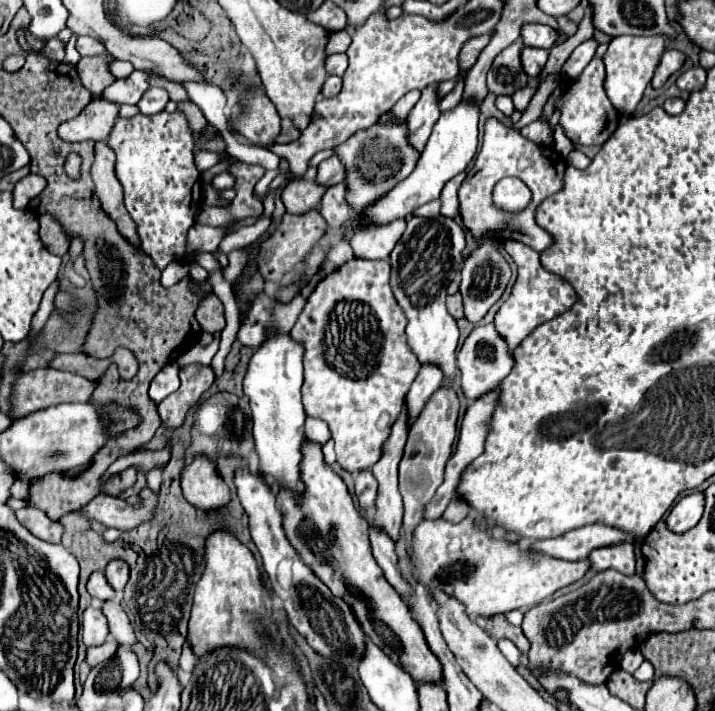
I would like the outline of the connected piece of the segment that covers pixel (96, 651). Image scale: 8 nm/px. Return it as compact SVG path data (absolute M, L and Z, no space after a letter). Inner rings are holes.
M110 636L102 646L88 648L88 654L86 654L88 664L90 664L90 666L96 666L96 664L100 664L100 662L106 662L106 660L114 658L116 652L118 652L118 646L120 646L120 644Z

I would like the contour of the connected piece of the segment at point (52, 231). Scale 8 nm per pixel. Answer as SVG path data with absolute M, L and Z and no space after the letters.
M48 214L40 216L40 238L52 254L64 256L68 252L68 246L70 246L68 234L64 232L64 226L54 216L48 216Z

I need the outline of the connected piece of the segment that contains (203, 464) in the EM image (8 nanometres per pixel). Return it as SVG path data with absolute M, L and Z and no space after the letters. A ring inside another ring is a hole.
M206 456L194 458L190 466L182 470L182 490L186 500L200 510L218 510L230 502L230 488L218 474L214 462Z

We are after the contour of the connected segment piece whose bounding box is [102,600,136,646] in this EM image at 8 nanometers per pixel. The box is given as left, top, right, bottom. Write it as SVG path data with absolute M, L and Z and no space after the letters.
M110 600L110 602L104 602L102 604L102 612L106 614L108 618L108 624L110 624L110 634L124 646L132 646L136 644L136 634L134 634L134 628L130 624L130 618L128 614L122 610L122 606L116 602L116 600Z

